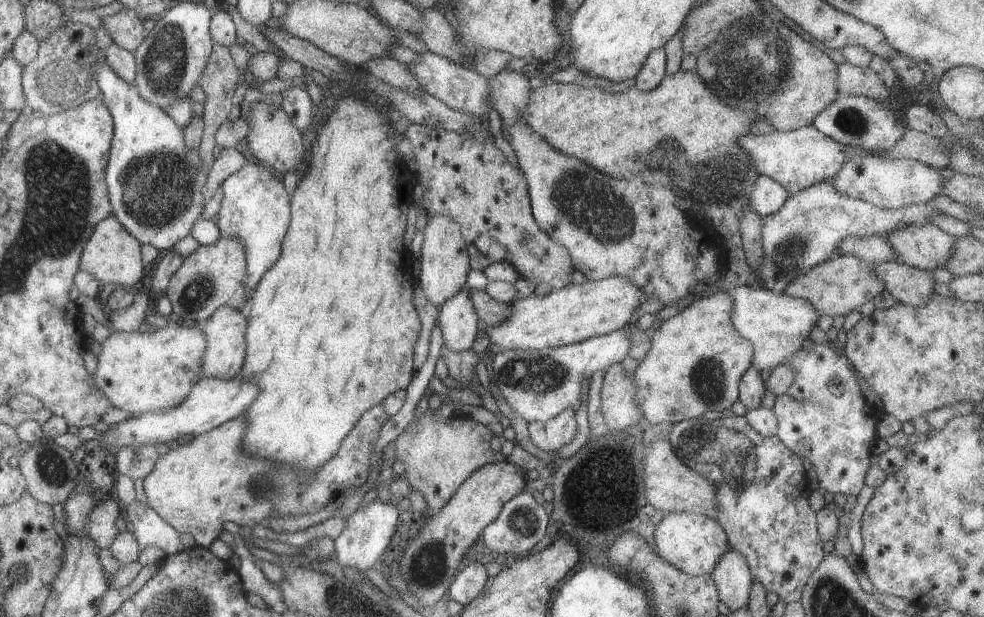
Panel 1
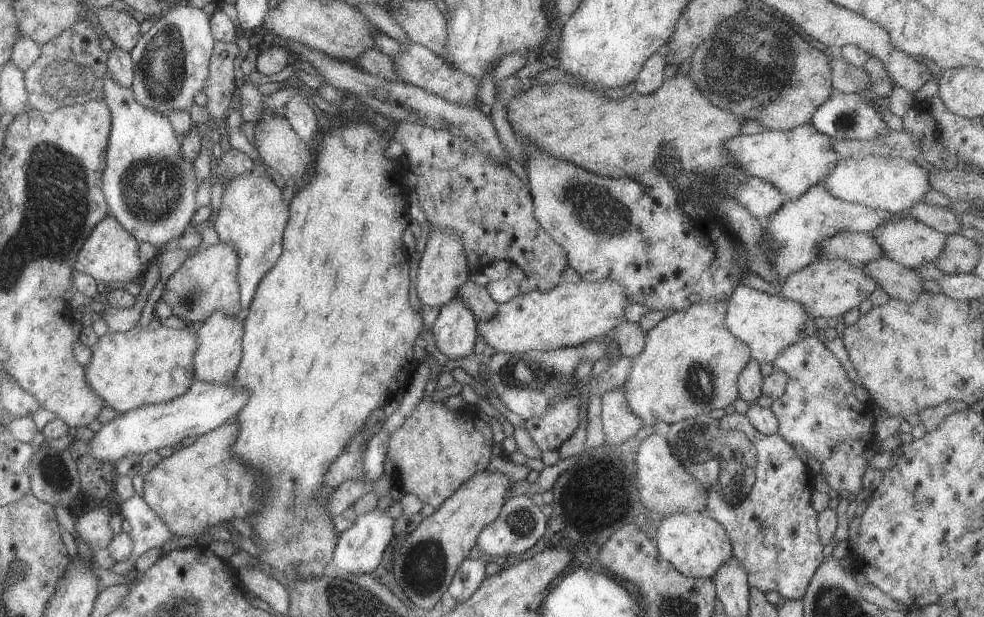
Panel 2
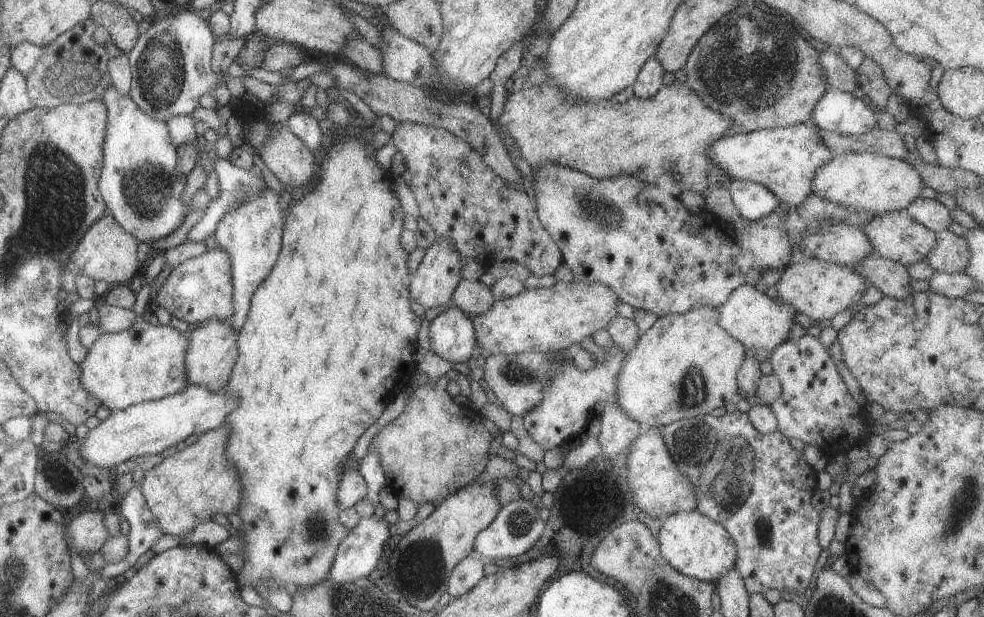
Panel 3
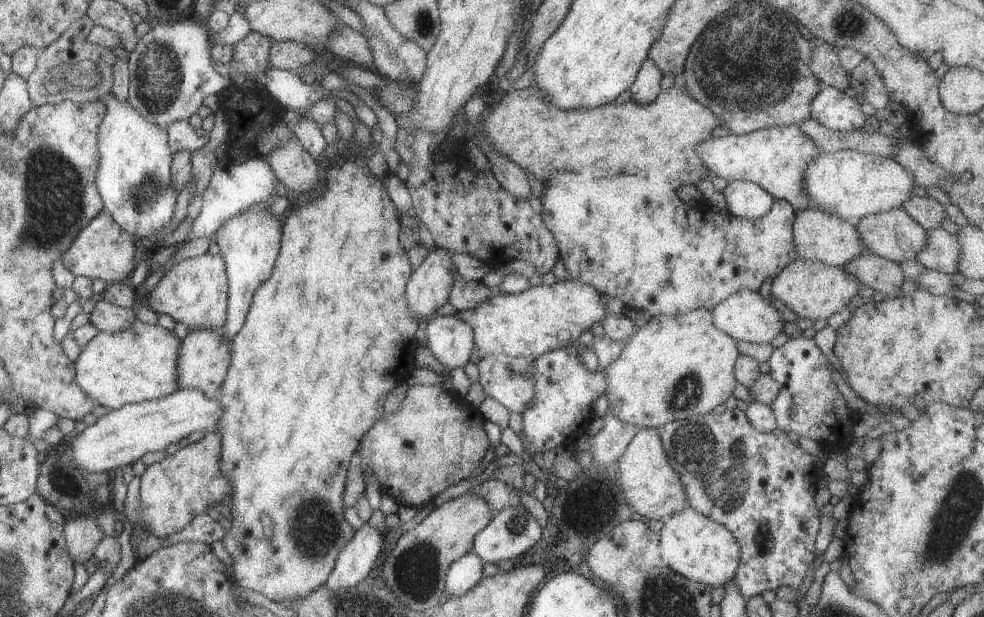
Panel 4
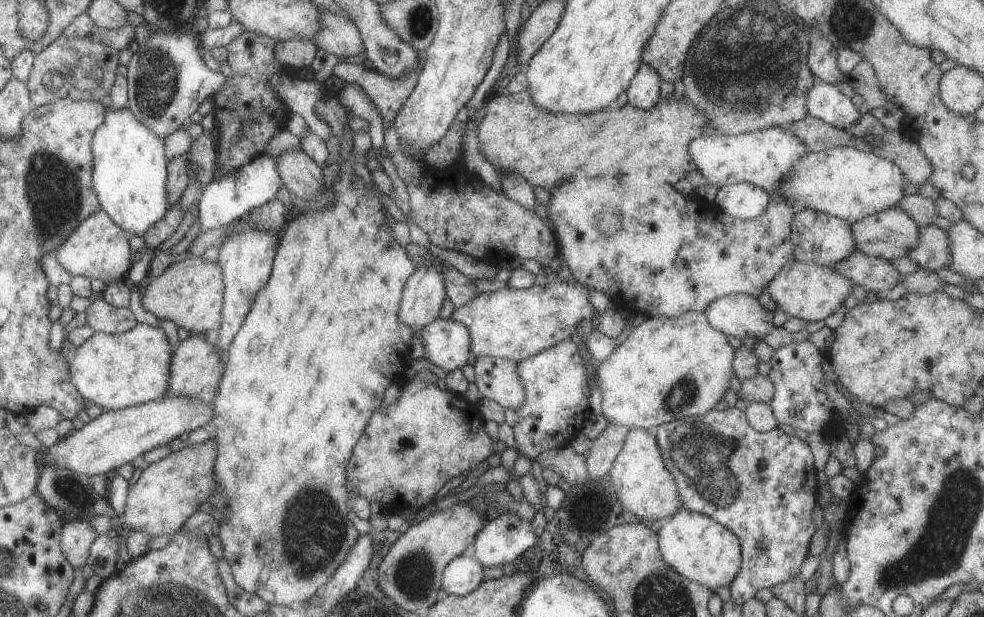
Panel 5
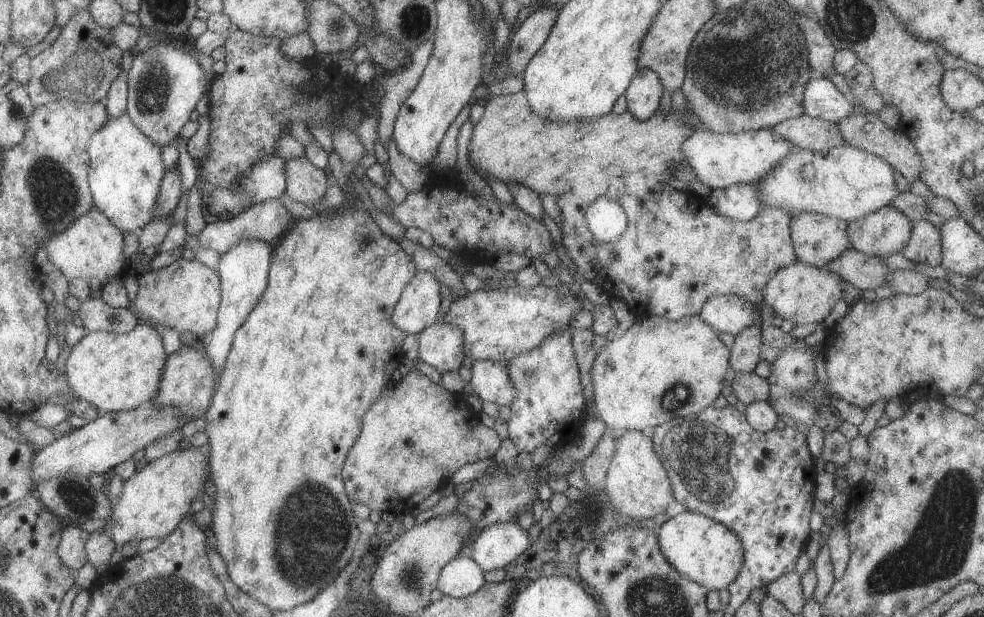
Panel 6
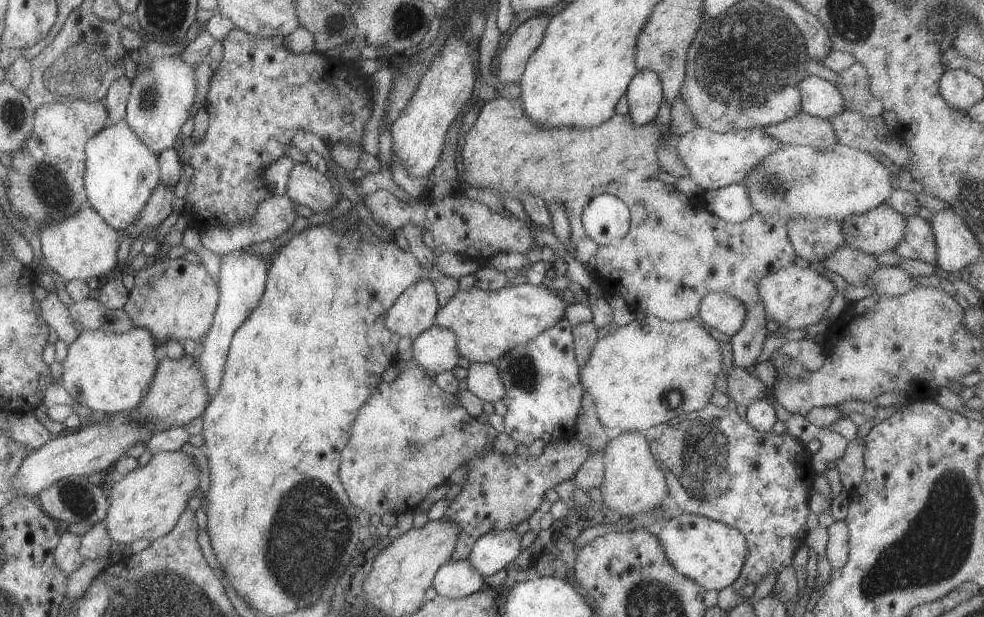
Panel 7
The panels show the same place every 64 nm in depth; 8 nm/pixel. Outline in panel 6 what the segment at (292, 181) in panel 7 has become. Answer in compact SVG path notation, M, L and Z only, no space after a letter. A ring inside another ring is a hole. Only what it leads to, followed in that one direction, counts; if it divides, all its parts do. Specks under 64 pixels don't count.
M306 156L286 162L286 194L290 199L314 208L329 188L327 171L313 166Z

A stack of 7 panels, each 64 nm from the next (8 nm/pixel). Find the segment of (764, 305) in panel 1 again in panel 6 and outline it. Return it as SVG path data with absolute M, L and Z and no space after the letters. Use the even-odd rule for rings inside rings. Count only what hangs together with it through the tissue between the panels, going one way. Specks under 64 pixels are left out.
M715 295L706 300L699 316L716 331L736 336L760 321L760 310L741 297Z

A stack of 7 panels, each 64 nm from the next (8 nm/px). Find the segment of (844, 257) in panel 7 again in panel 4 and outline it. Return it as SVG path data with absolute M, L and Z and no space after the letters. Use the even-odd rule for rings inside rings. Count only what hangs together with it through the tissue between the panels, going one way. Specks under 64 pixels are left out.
M864 252L848 262L846 266L841 266L852 276L856 276L863 287L869 286L875 290L880 297L894 298L899 293L902 295L901 287L906 279L899 263L887 258Z

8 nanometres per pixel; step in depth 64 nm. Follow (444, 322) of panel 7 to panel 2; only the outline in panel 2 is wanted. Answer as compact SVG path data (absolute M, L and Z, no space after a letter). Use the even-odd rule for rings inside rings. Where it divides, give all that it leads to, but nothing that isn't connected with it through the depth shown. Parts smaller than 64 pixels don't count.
M607 279L594 283L564 282L548 292L535 289L521 293L506 303L500 303L497 314L491 320L477 320L477 334L497 353L519 354L527 351L552 351L565 347L578 347L594 338L610 335L610 332L626 319L624 309L632 303L627 300L624 292L619 283Z

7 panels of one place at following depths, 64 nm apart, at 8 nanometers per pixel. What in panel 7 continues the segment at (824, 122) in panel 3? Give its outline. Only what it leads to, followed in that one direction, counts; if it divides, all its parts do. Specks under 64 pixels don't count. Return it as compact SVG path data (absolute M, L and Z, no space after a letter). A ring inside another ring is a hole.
M809 75L798 84L797 90L805 114L828 119L846 110L837 86L828 80Z

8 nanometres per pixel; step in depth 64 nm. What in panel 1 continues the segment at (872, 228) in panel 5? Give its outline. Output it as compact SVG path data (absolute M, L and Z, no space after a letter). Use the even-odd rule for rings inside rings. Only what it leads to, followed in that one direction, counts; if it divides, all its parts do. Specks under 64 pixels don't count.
M931 223L905 225L884 234L884 238L895 251L897 261L926 271L945 267L957 240Z

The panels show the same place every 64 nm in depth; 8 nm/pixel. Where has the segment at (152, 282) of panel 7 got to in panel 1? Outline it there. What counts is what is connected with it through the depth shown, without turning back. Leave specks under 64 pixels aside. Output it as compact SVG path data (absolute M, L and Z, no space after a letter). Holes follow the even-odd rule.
M221 237L215 244L200 245L193 254L186 257L180 269L171 277L164 294L173 305L173 313L187 322L208 321L215 314L215 311L221 307L234 308L240 312L245 312L251 302L251 299L245 296L246 268L244 246L233 237Z

